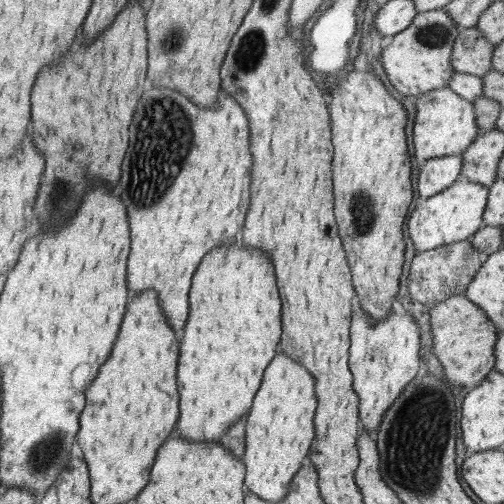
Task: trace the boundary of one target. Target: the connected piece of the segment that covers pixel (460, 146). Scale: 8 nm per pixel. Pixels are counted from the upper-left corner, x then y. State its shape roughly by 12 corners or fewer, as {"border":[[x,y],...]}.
{"border":[[448,86],[418,96],[414,156],[462,155],[474,105]]}

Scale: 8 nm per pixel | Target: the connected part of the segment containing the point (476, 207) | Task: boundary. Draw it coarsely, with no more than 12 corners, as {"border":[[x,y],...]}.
{"border":[[460,179],[420,200],[408,234],[417,252],[469,241],[489,187]]}

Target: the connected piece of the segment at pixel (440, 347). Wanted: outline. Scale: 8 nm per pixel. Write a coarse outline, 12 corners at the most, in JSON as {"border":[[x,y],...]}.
{"border":[[464,292],[430,306],[434,355],[452,386],[495,368],[500,332]]}

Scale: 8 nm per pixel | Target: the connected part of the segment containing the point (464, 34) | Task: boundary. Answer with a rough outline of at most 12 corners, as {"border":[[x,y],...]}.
{"border":[[477,27],[460,29],[450,62],[482,77],[495,45]]}

